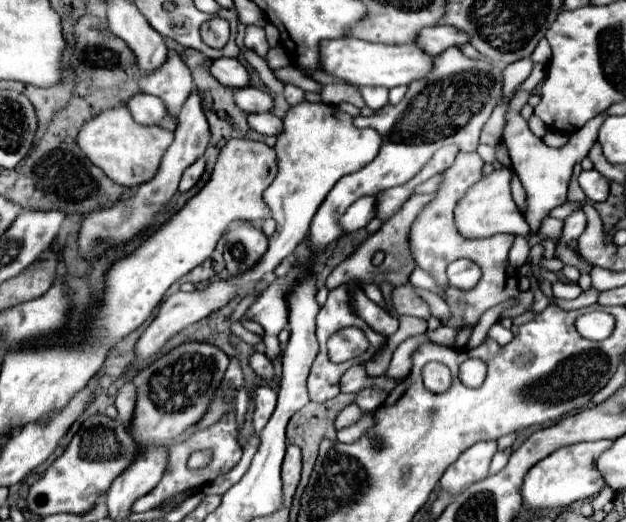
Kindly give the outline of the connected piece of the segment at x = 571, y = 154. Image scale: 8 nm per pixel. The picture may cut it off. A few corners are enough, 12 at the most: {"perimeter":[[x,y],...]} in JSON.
{"perimeter":[[516,93],[502,141],[526,191],[526,221],[536,235],[566,201],[572,169],[588,155],[596,115],[552,149],[530,131]]}

